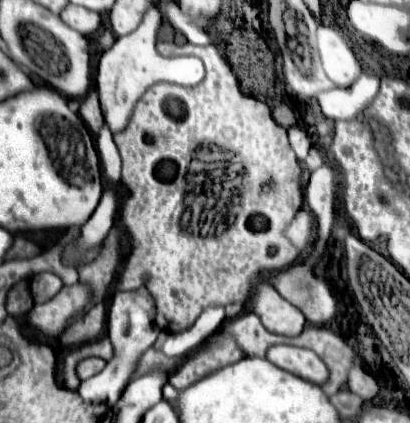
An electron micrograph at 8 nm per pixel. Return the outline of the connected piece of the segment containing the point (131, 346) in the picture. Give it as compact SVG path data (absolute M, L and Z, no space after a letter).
M141 287L137 291L113 295L109 315L107 315L107 335L115 347L115 355L101 373L97 373L95 377L91 377L79 385L81 399L85 399L87 403L105 403L107 407L113 407L119 401L119 397L137 365L137 359L141 357L141 353L145 349L149 349L155 343L155 339L159 335L159 327L153 323L153 317L155 317L155 303L153 303L151 295L145 291L145 287Z

